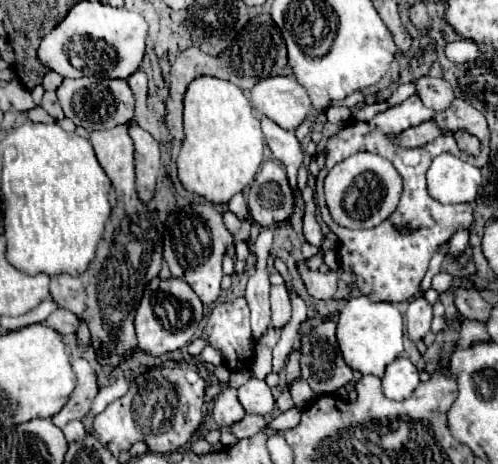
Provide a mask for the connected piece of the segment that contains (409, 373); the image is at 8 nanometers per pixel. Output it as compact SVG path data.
M409 358L391 362L383 376L383 394L389 400L405 400L419 386L419 372Z

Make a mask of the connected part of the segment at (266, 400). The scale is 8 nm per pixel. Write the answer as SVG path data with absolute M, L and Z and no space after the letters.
M249 378L243 386L239 386L239 402L243 404L245 412L267 416L275 408L275 398L271 394L271 388L265 380Z

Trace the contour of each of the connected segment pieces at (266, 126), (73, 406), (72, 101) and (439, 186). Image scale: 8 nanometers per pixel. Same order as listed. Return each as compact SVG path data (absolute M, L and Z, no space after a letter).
M269 118L261 120L261 128L263 128L265 140L267 140L273 156L283 162L283 166L287 170L289 186L293 188L293 194L297 196L297 170L303 162L303 150L301 150L297 136L289 130L283 130L275 122L271 122Z
M77 356L73 358L71 366L77 376L77 386L71 392L67 404L51 418L53 424L57 424L59 428L63 428L71 420L81 420L89 412L91 402L97 396L97 380L95 380L95 372L91 364L85 358Z
M83 76L77 80L65 78L61 86L57 88L57 98L63 106L65 116L89 132L109 130L133 120L135 98L133 98L131 88L123 80L111 80L105 76Z
M439 154L427 170L429 196L441 204L463 204L477 198L481 186L479 168L453 154Z

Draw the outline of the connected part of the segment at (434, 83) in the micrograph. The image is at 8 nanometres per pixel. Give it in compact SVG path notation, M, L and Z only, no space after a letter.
M423 76L417 82L417 94L423 100L423 104L435 112L441 112L445 108L451 106L451 102L455 100L453 88L447 80L443 78L431 78L431 76Z

